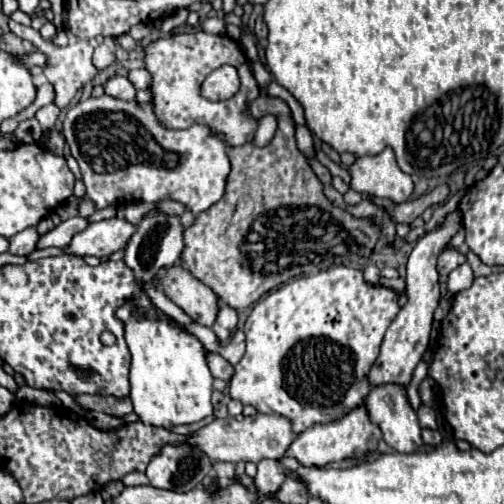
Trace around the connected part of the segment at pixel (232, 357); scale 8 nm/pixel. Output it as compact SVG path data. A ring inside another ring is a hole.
M238 329L238 331L232 335L230 343L226 343L224 347L220 347L220 355L226 357L228 361L240 361L240 359L244 357L244 347L246 347L246 337L244 337L244 333Z

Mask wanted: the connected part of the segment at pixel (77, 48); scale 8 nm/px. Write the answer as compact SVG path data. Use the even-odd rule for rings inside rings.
M10 19L10 29L12 29L12 33L16 33L18 37L28 39L34 47L38 47L38 51L42 51L42 53L48 57L48 67L44 69L44 75L46 75L46 79L54 85L54 91L56 91L54 103L56 103L60 109L66 107L66 105L72 101L72 97L76 95L76 91L78 91L82 85L86 85L88 81L92 81L92 79L98 75L98 69L96 69L94 63L92 63L94 45L92 45L90 41L76 41L74 45L58 47L58 45L54 45L54 43L44 41L44 39L40 37L40 33L34 31L32 27L24 27L24 25L20 25L20 23L16 23L16 21L12 21L12 19Z

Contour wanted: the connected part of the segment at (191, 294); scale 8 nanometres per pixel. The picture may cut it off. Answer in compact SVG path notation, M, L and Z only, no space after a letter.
M184 267L160 271L160 283L166 297L170 297L184 313L204 327L212 327L218 315L218 297L214 291L190 275Z

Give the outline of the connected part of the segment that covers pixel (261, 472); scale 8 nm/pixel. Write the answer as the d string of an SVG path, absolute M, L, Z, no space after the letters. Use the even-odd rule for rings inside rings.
M264 459L258 463L258 475L254 477L254 487L256 487L256 503L262 503L268 499L282 483L284 483L282 469L276 461Z

